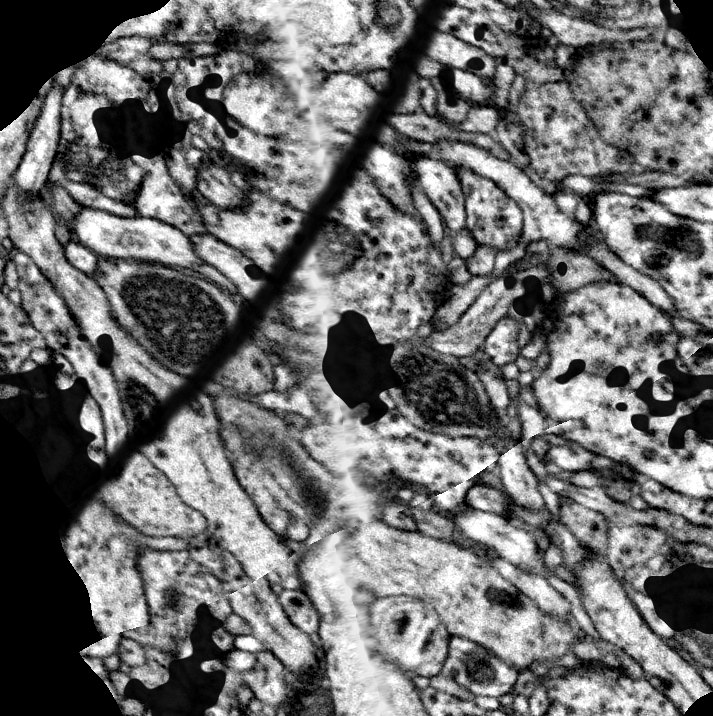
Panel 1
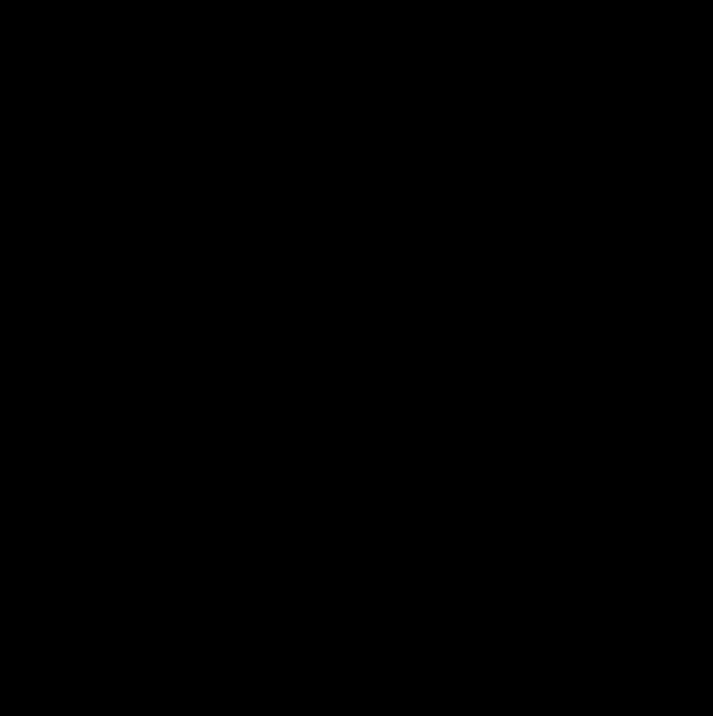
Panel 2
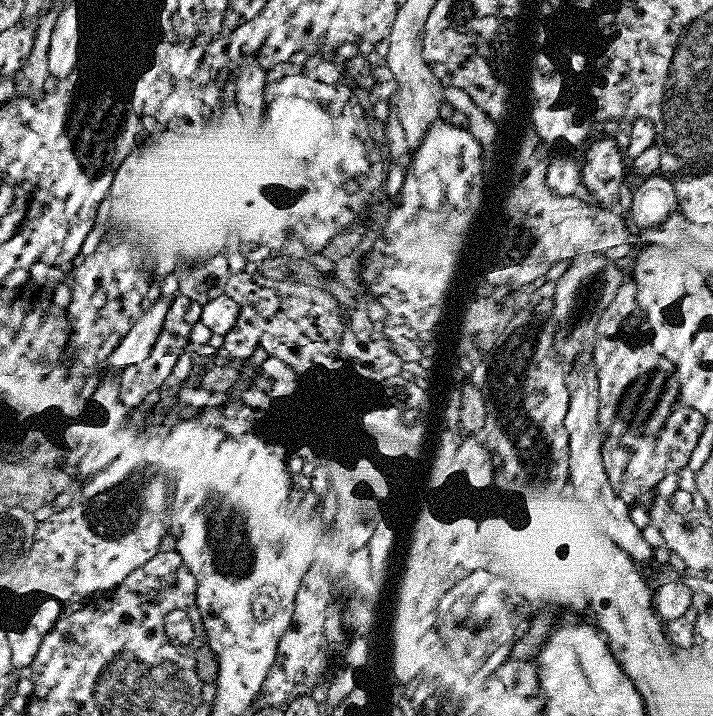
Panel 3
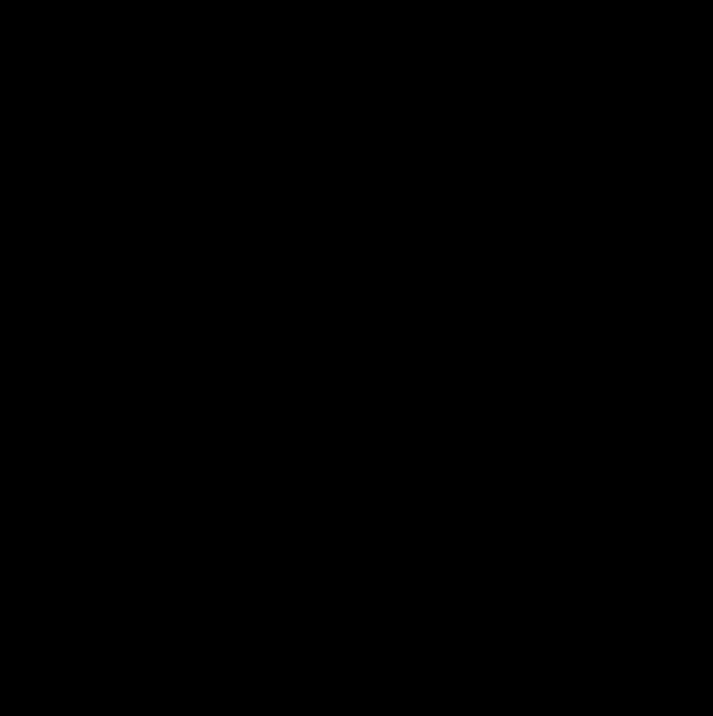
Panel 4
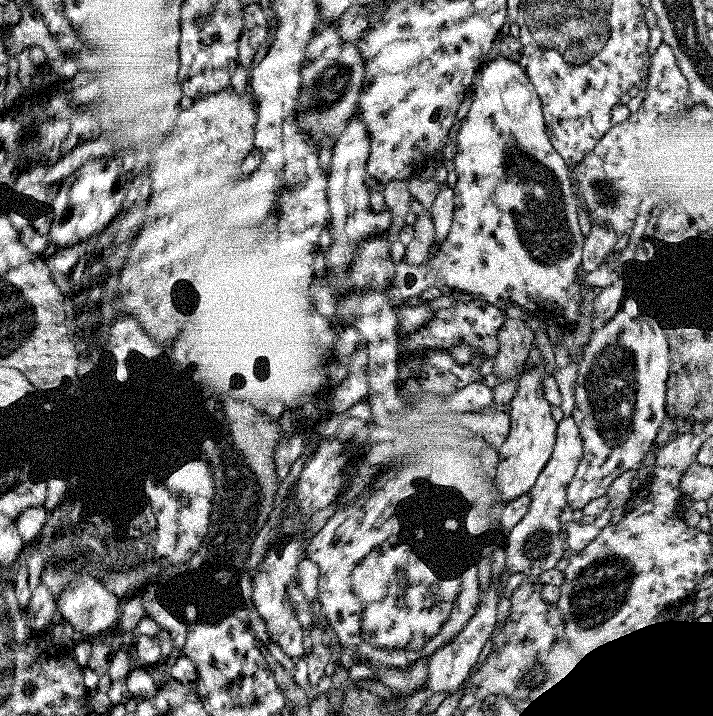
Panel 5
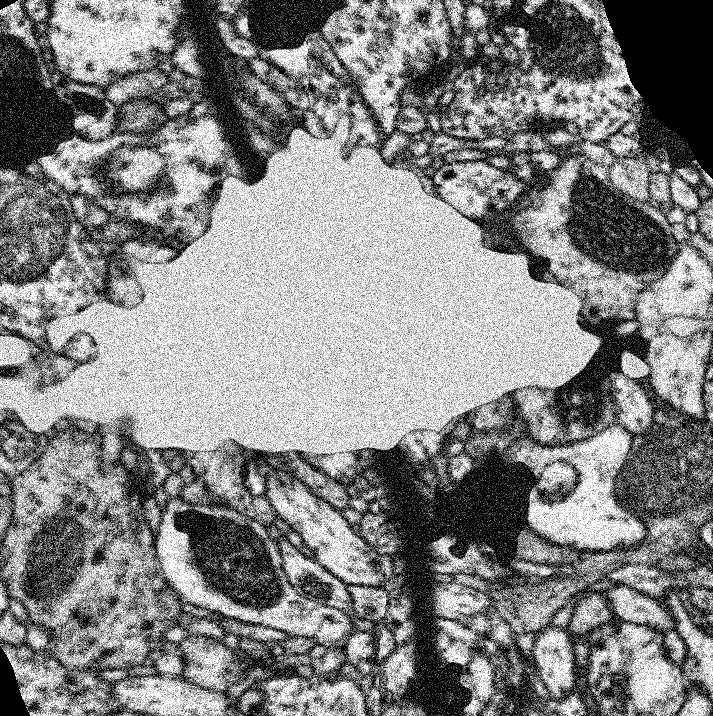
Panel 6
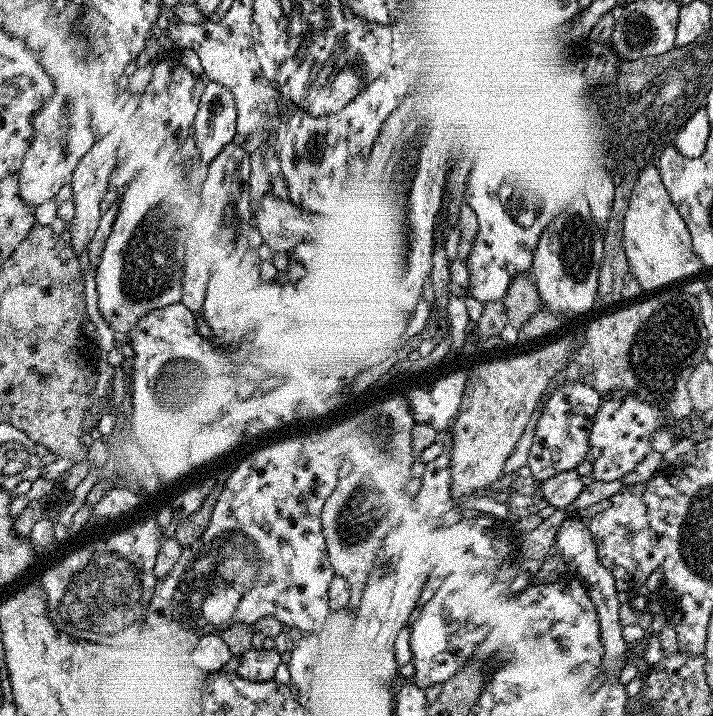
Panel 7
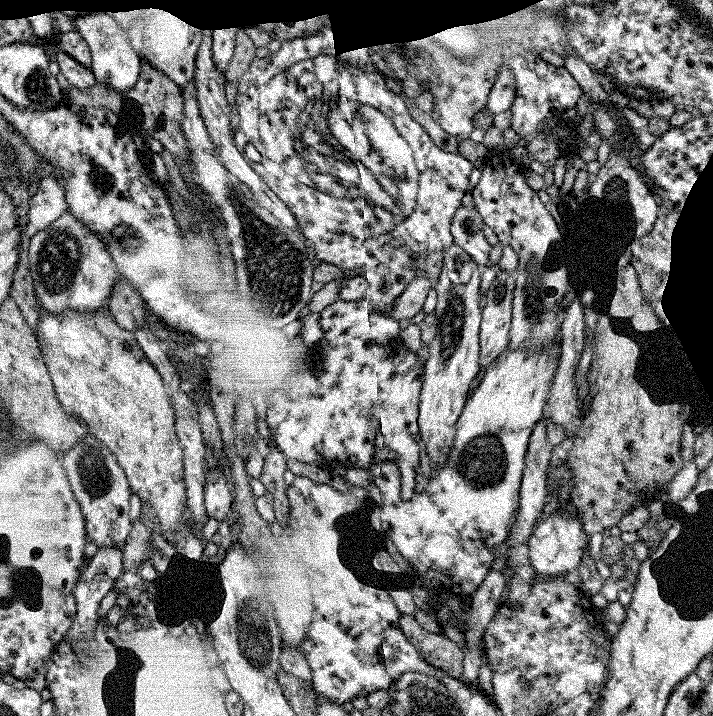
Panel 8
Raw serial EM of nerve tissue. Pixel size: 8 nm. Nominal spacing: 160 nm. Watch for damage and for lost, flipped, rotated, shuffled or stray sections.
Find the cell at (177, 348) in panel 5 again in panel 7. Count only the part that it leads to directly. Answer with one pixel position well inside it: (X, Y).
(522, 300)

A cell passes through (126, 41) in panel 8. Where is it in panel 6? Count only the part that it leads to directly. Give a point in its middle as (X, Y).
(632, 607)

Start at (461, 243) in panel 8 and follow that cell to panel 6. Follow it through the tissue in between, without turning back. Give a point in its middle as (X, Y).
(374, 602)

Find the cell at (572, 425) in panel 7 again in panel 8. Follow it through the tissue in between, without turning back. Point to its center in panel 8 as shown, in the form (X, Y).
(102, 488)

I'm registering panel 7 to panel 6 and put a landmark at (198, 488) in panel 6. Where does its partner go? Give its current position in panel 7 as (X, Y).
(150, 338)

